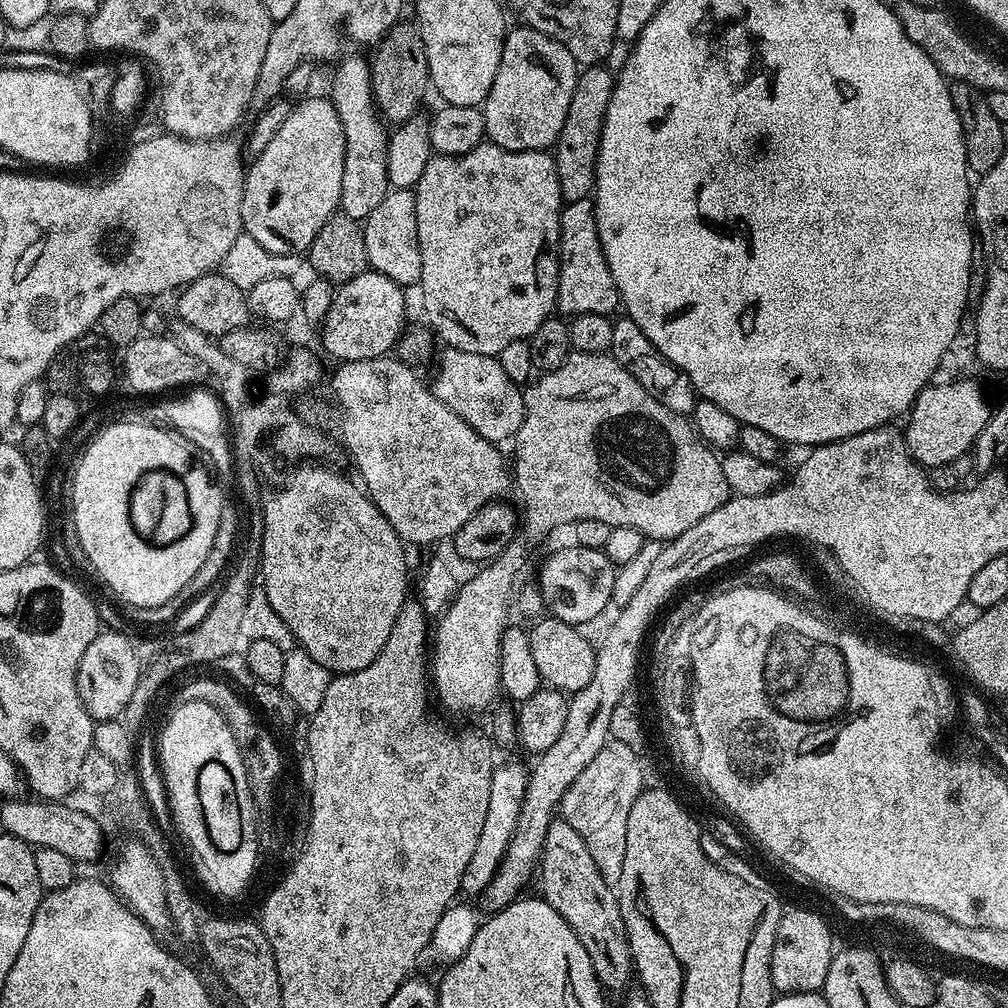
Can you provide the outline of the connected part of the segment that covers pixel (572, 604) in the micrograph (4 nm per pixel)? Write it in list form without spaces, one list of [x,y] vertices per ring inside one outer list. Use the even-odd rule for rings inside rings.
[[[569,546],[552,553],[545,560],[538,586],[547,609],[555,619],[584,626],[611,605],[616,569],[603,549]]]

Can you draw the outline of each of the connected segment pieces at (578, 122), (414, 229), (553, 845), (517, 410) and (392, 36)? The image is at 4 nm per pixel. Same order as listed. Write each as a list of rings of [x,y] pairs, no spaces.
[[[603,63],[585,67],[577,75],[574,98],[570,98],[570,110],[566,110],[566,122],[554,145],[554,159],[558,170],[558,186],[565,202],[587,200],[596,186],[596,159],[606,110],[610,106],[612,92],[616,88],[616,76]]]
[[[394,188],[378,202],[378,206],[362,222],[365,236],[367,267],[386,274],[401,286],[419,285],[422,274],[422,250],[418,246],[418,214],[416,193],[411,188]]]
[[[563,818],[553,819],[546,830],[544,849],[538,861],[538,880],[539,876],[539,895],[547,904],[554,906],[554,910],[566,918],[570,930],[578,934],[578,942],[582,942],[586,954],[590,954],[590,962],[601,988],[609,993],[623,993],[623,988],[631,980],[633,983],[634,965],[620,902],[613,885],[608,884],[598,866],[594,866],[594,857],[590,850],[586,850],[582,834],[578,834],[578,830],[574,830],[574,826]]]
[[[445,347],[438,360],[432,389],[436,397],[466,421],[480,436],[495,444],[513,439],[525,420],[521,387],[506,374],[495,356]]]
[[[397,22],[391,30],[381,38],[379,44],[375,45],[373,56],[370,56],[370,67],[372,70],[372,97],[376,99],[377,113],[389,125],[397,126],[406,122],[411,116],[421,111],[420,103],[424,95],[430,92],[430,81],[428,79],[428,63],[426,62],[426,42],[422,42],[422,34],[415,23]]]

